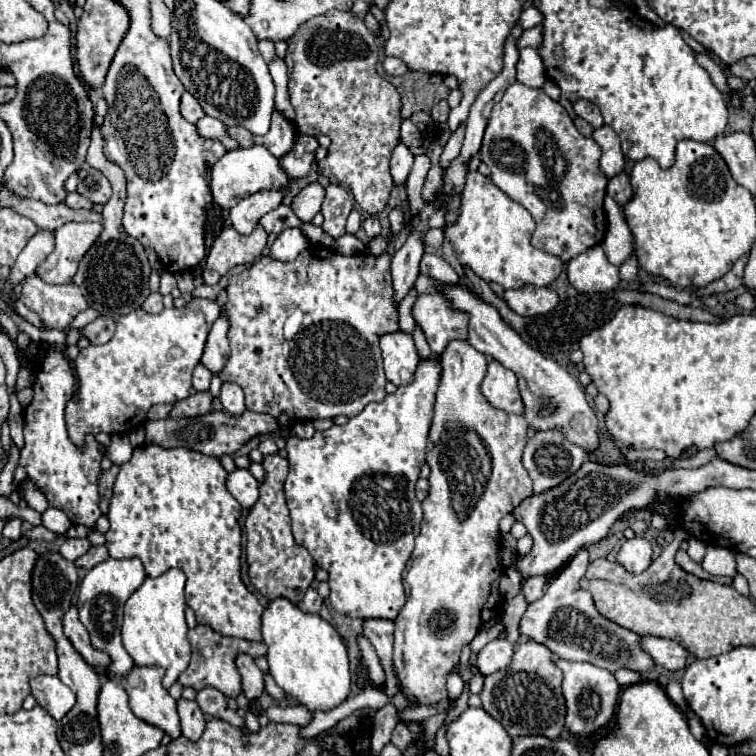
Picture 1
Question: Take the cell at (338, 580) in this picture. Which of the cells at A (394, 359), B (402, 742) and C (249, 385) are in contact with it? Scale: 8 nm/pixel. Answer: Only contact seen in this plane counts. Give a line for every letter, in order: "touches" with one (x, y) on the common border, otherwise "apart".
A: touches (412, 377)
B: apart
C: touches (366, 405)

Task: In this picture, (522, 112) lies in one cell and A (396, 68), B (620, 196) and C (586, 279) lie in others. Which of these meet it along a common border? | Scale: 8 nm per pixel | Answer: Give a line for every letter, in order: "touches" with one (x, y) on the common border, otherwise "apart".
A: apart
B: touches (606, 185)
C: touches (581, 252)

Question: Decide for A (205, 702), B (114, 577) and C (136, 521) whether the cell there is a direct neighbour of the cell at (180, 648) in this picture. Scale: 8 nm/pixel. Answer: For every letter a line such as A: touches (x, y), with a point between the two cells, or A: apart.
A: apart
B: touches (123, 620)
C: touches (184, 576)

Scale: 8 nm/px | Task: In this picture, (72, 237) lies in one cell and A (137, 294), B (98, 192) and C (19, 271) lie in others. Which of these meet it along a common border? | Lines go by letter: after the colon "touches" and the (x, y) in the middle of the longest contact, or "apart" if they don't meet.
A: touches (87, 250)
B: apart
C: touches (48, 253)

